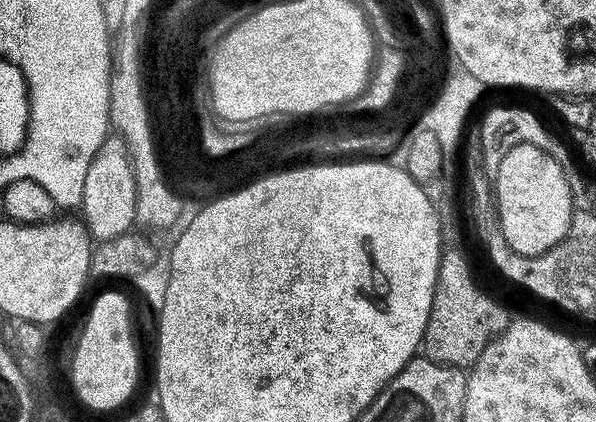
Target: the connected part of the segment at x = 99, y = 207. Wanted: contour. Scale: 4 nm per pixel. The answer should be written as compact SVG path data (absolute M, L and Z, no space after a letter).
M110 135L94 155L90 171L86 171L86 183L79 203L79 208L84 209L82 220L87 225L93 242L115 239L123 233L133 232L137 224L135 203L135 173L132 170L131 156L123 138Z

